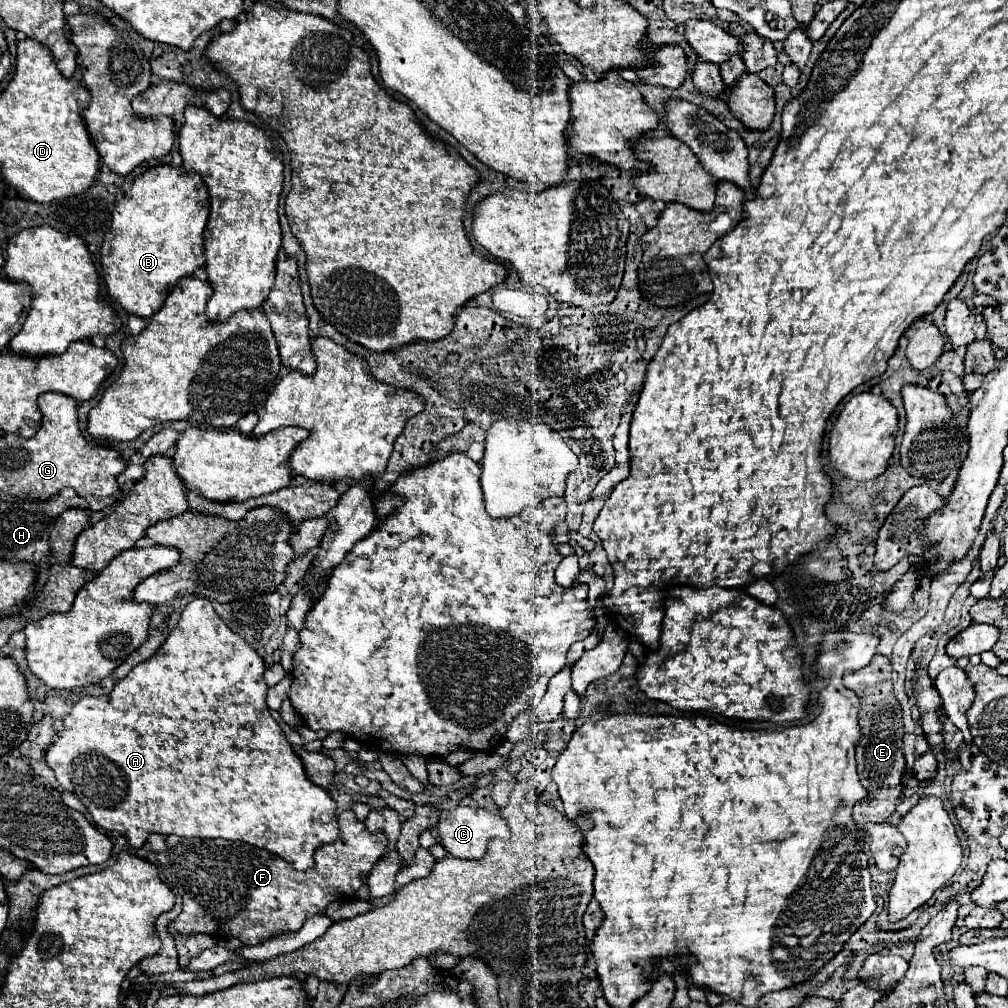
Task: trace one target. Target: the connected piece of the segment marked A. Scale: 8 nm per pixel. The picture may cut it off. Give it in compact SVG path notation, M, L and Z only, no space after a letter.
M193 599L181 613L181 619L177 627L169 633L165 643L157 649L153 657L147 661L135 665L127 677L115 683L113 691L109 695L97 695L97 697L81 697L71 713L63 719L63 731L61 737L47 749L47 763L55 771L57 781L65 791L71 791L81 799L81 803L91 813L97 827L105 831L119 831L127 837L129 845L139 849L149 833L161 833L161 835L179 835L179 837L203 837L203 839L229 839L229 841L243 841L267 851L275 851L285 861L293 863L299 871L305 871L309 867L315 867L313 851L321 845L333 843L339 835L337 827L337 815L335 815L335 801L329 797L329 793L317 785L313 785L305 773L305 765L301 757L291 749L291 743L287 741L283 729L279 723L271 717L269 707L265 703L267 685L263 681L265 663L263 659L239 637L235 635L215 613L211 601L207 599Z

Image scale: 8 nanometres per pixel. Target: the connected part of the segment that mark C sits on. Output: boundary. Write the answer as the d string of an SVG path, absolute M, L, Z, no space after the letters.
M455 807L455 809L439 809L439 825L437 825L441 845L453 855L461 859L481 859L487 851L487 843L491 839L509 839L507 821L493 811L481 807Z

